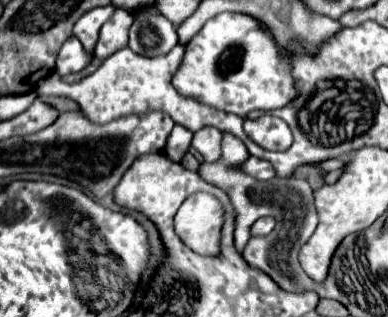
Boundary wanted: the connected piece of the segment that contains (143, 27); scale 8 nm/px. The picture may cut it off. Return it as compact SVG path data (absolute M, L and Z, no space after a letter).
M144 16L130 28L128 48L140 56L164 56L178 44L176 28L164 16Z

